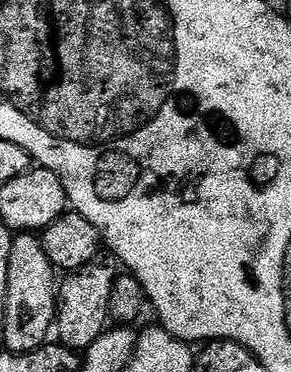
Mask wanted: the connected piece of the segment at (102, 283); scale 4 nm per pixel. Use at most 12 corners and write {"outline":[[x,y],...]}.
{"outline":[[101,255],[59,282],[59,344],[87,351],[110,325],[121,272]]}

